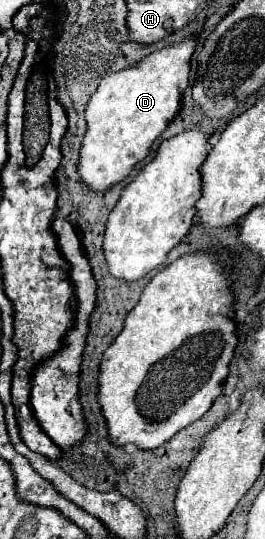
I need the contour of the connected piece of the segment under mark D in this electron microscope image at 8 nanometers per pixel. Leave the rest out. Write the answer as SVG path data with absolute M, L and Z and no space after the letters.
M195 37L165 47L161 51L155 51L145 59L141 59L135 67L111 73L101 81L101 85L97 87L97 91L93 93L93 97L85 107L87 133L81 141L79 163L77 163L77 173L83 185L87 185L97 193L105 193L113 185L121 183L133 171L133 167L149 155L153 141L167 129L169 121L179 111L181 95L189 83L189 65L191 65L193 51L195 51Z

